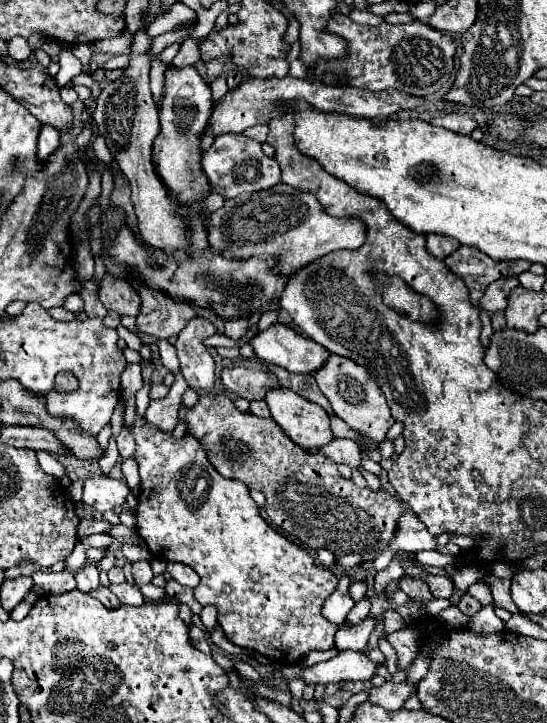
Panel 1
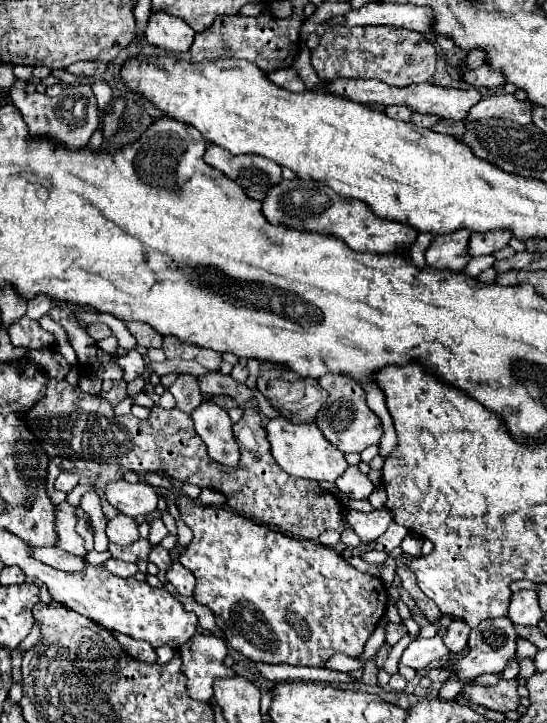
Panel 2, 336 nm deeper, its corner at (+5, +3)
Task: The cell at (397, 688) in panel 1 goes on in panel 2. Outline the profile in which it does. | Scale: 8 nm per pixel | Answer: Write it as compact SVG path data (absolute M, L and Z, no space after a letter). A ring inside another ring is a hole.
M496 617L496 619L486 619L484 623L480 623L478 627L471 629L469 634L468 645L470 653L458 661L452 667L446 667L448 671L454 671L456 677L452 679L474 679L482 673L500 673L506 669L506 665L516 659L516 641L520 639L520 635L514 629L514 623L508 617Z

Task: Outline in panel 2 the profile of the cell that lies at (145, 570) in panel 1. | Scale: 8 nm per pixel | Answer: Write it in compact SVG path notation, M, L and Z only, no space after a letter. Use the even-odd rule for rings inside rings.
M118 513L116 517L112 517L106 525L106 535L112 543L116 545L132 545L136 539L140 539L140 533L138 533L138 523L134 517L128 517L128 515L122 515Z

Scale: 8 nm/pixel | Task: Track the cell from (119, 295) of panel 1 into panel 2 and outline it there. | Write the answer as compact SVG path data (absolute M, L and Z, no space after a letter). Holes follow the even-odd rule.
M126 323L126 327L136 337L138 345L144 345L146 349L162 347L162 335L158 335L150 325L144 325L144 323Z

